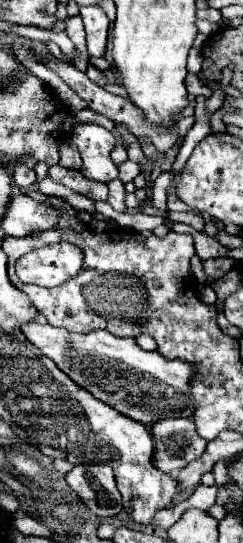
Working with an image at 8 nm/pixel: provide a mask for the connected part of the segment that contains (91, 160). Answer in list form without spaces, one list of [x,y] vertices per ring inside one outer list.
[[[79,124],[71,132],[71,140],[81,152],[83,176],[101,182],[111,182],[117,178],[117,166],[109,158],[117,140],[109,130],[95,124]]]

